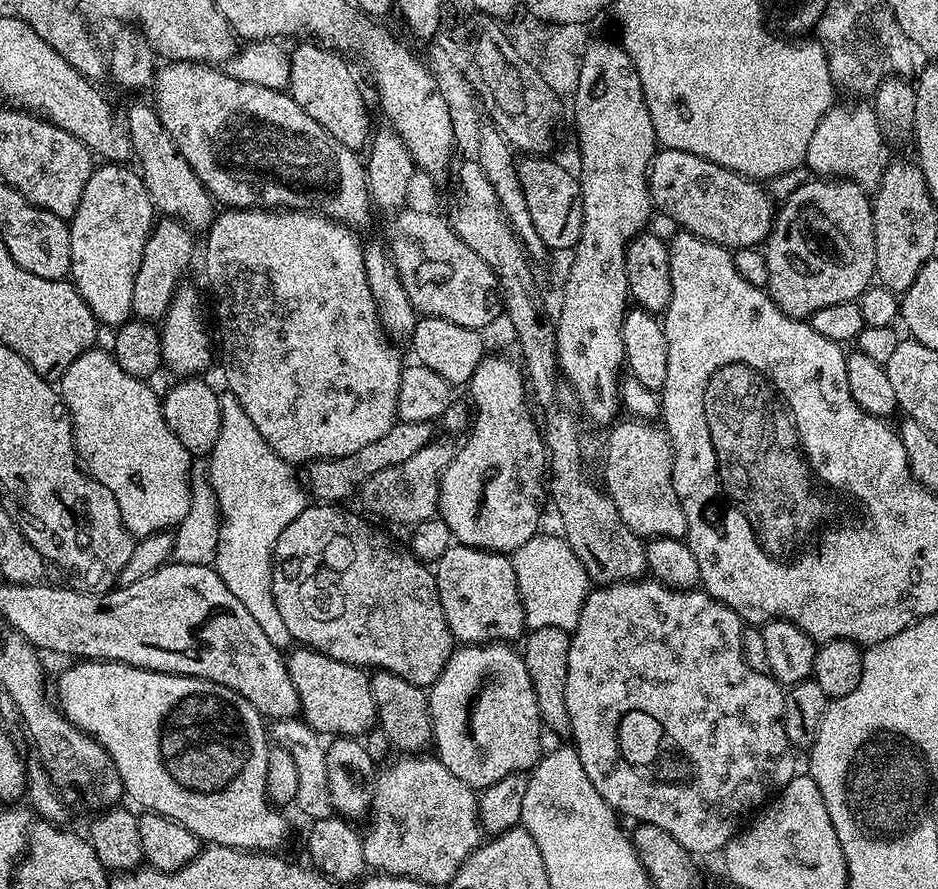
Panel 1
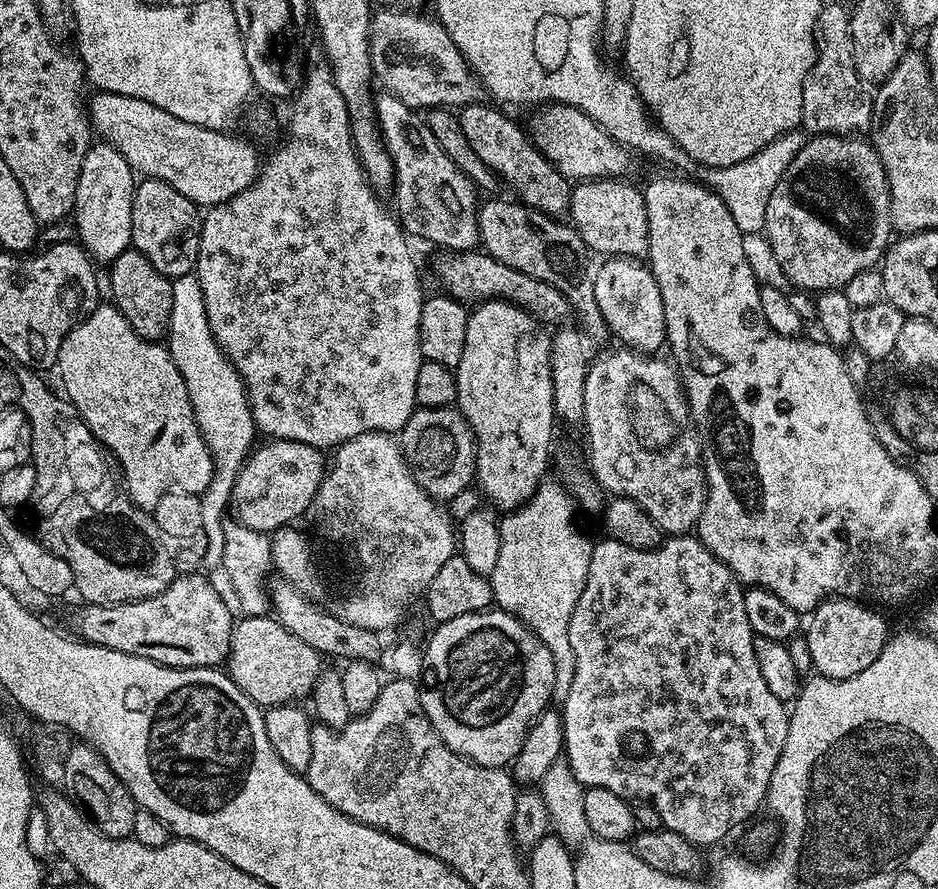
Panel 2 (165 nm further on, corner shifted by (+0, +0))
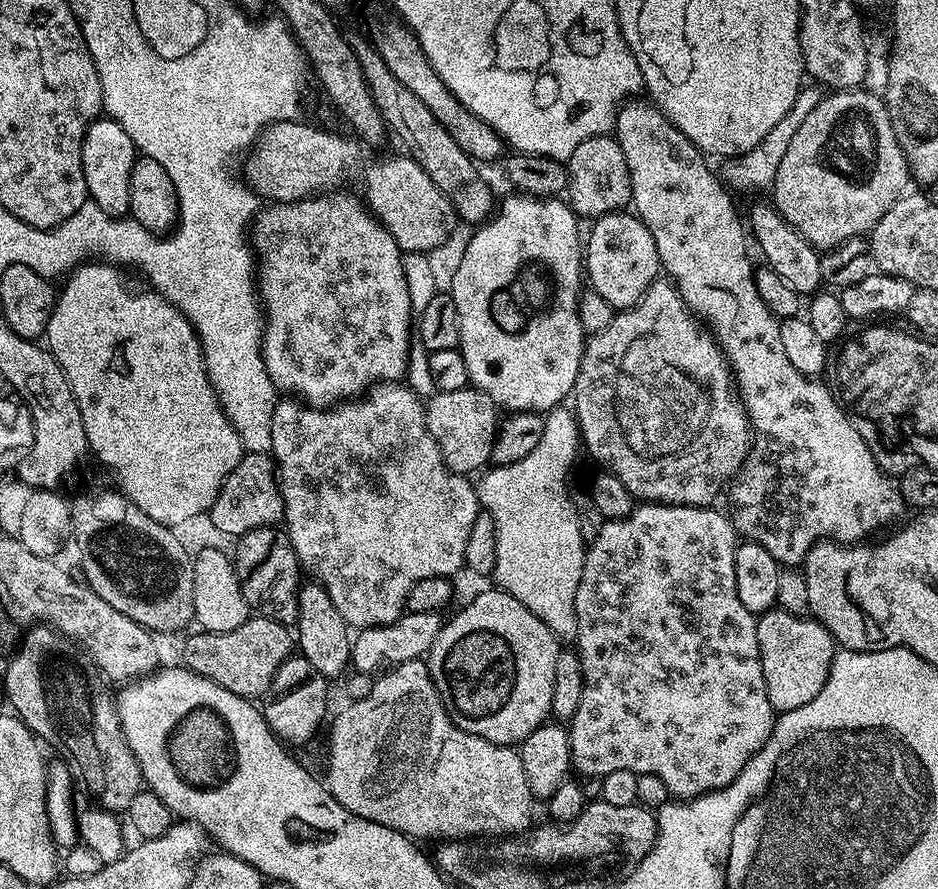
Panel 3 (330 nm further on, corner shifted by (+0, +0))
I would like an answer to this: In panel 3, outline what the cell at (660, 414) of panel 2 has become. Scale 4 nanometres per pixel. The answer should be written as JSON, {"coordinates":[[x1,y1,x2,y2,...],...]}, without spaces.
{"coordinates":[[657,278,648,288,648,293,642,297,640,303,634,308,621,311,613,315,612,325,602,334,591,337,585,343,584,357,580,363,580,373,576,379,574,389,574,415,576,423,580,426,580,438,586,452,589,452,601,465,603,471,612,473,630,490,633,498,640,502,650,504,680,504,684,508,706,508,715,505,720,491,725,491,726,485,735,477,744,464,745,458,752,450,754,433,748,423,744,405,734,391,732,369,728,366,728,359,712,337,711,332,701,321,697,320,681,298,676,285,668,278]]}

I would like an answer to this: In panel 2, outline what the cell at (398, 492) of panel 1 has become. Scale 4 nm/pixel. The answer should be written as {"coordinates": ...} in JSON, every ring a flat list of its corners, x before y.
{"coordinates":[[417,407,406,426,398,433,398,440,414,482,418,482,418,486,422,486,422,490,426,490,426,494,430,494,435,500,449,502,454,494,458,494,458,490,466,490,473,483,476,474,476,436,459,408]]}

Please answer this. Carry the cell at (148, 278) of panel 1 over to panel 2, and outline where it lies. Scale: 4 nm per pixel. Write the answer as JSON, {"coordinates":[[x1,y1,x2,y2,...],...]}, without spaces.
{"coordinates":[[152,177,141,179,131,200,131,245,167,278,189,275,200,249,201,219,199,207,169,183]]}

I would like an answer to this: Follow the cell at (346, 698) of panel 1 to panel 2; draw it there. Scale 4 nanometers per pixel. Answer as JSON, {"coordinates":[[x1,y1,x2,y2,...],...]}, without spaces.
{"coordinates":[[271,615,244,616,233,627,232,641,228,647,226,671,229,678,255,704,265,709,278,704,300,702,316,687,316,679,322,671,321,653,315,652,302,638,290,634]]}

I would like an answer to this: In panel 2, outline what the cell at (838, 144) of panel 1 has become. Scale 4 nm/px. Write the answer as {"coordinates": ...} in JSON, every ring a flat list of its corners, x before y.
{"coordinates":[[832,4,821,7,816,15,816,61,802,90,803,131,818,136,851,136,864,134,872,126,873,97,854,70,854,50,850,42,848,12]]}

